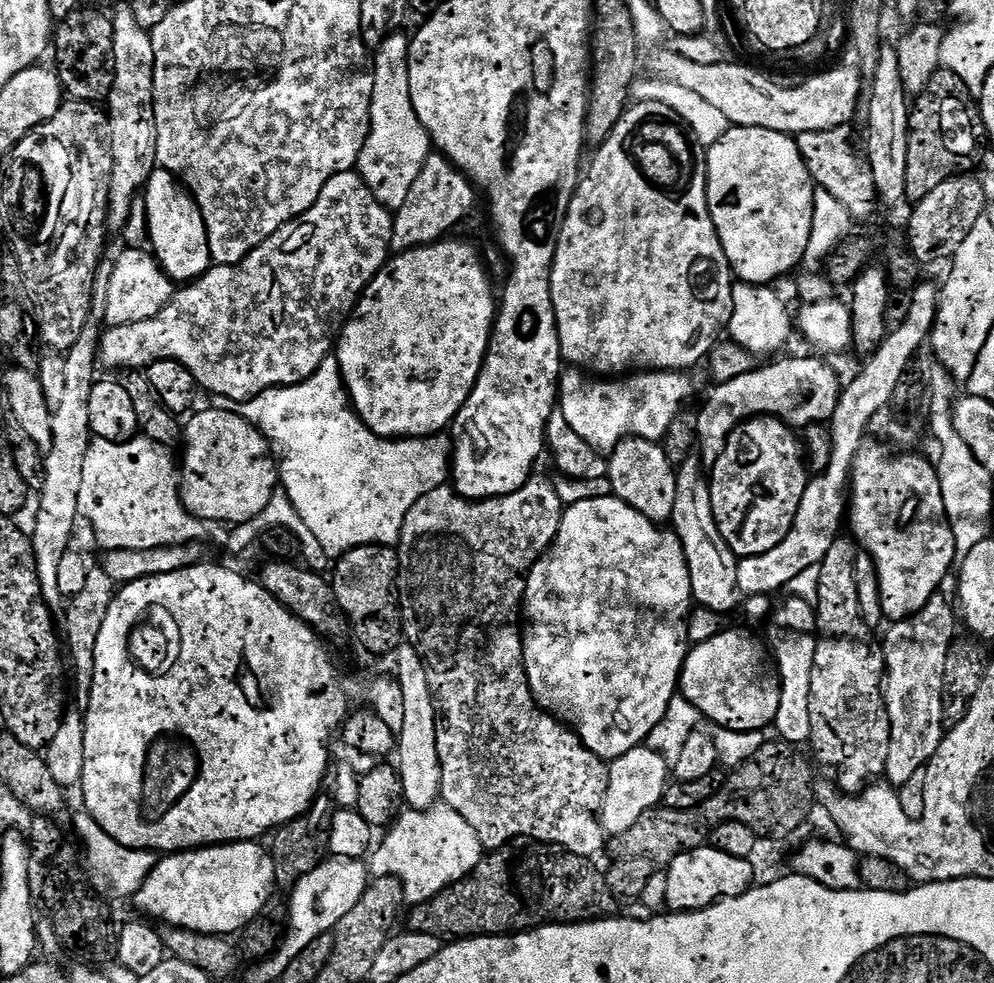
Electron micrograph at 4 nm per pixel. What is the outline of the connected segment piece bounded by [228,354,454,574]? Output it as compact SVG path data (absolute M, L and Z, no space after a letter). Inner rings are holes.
M330 354L327 356L322 362L322 366L318 366L318 370L314 370L314 374L310 378L306 378L306 382L295 384L289 388L271 388L270 390L266 390L262 394L258 394L253 400L243 401L239 405L238 411L240 416L246 418L255 428L258 428L261 434L268 439L269 444L272 445L275 455L278 457L278 472L282 477L282 490L275 492L270 498L270 502L266 502L266 510L262 510L262 514L258 514L250 522L235 525L229 531L232 533L228 536L228 548L232 552L242 551L247 544L252 544L255 540L257 543L258 537L268 528L281 528L290 534L294 534L294 538L298 538L298 546L300 547L299 559L307 567L311 568L313 572L324 574L330 568L328 556L339 558L350 550L354 550L358 546L366 546L367 544L399 545L400 531L404 525L406 514L410 514L410 506L414 506L414 502L418 502L418 498L422 498L422 494L426 494L435 488L445 487L449 483L450 461L454 455L451 439L447 435L437 434L435 436L422 436L419 438L387 440L384 436L374 434L361 422L355 408L352 406L348 389L344 387L344 380L340 377L340 363L336 360L335 355Z

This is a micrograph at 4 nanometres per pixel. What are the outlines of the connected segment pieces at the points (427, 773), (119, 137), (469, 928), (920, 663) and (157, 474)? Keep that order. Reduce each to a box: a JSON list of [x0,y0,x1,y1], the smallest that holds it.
[[394,642,441,810],[106,4,156,230],[316,838,618,966],[882,594,958,786],[78,436,205,550]]

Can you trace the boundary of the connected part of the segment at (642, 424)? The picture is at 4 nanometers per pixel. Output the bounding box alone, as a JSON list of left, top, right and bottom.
[558,370,696,454]

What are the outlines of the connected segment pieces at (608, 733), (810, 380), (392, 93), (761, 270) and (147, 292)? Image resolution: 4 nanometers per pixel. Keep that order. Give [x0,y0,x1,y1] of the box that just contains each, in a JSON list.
[[522,494,694,762],[696,357,842,470],[356,30,433,210],[707,126,817,286],[103,248,174,328]]

